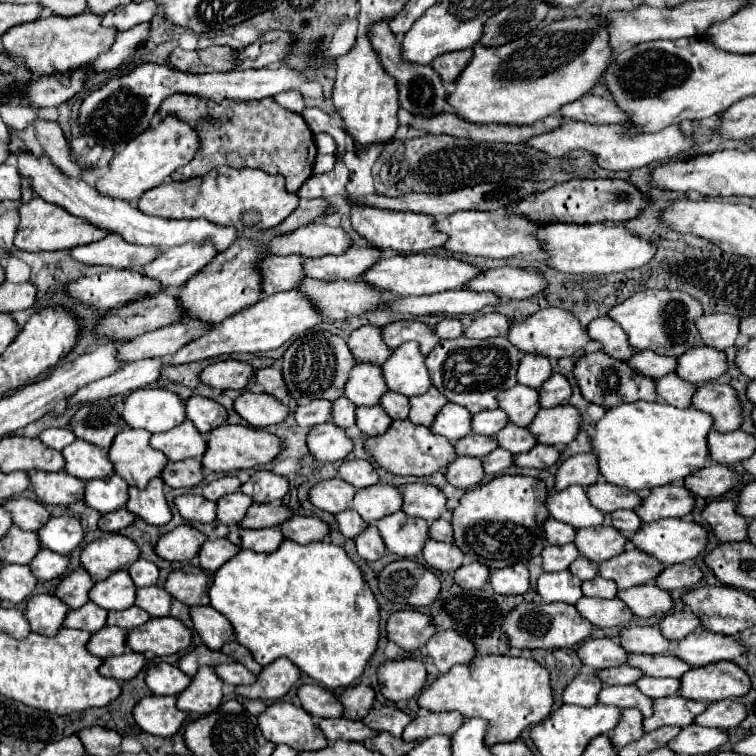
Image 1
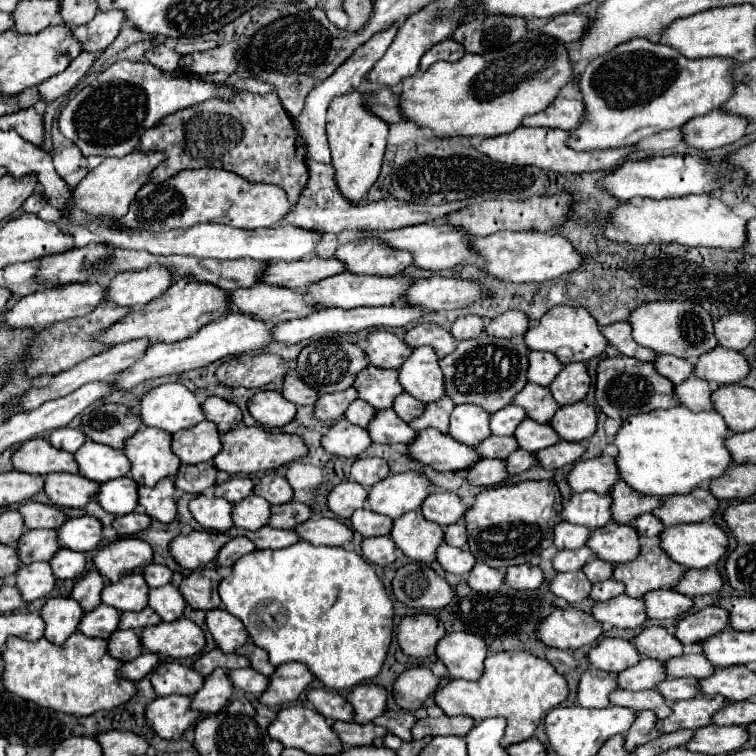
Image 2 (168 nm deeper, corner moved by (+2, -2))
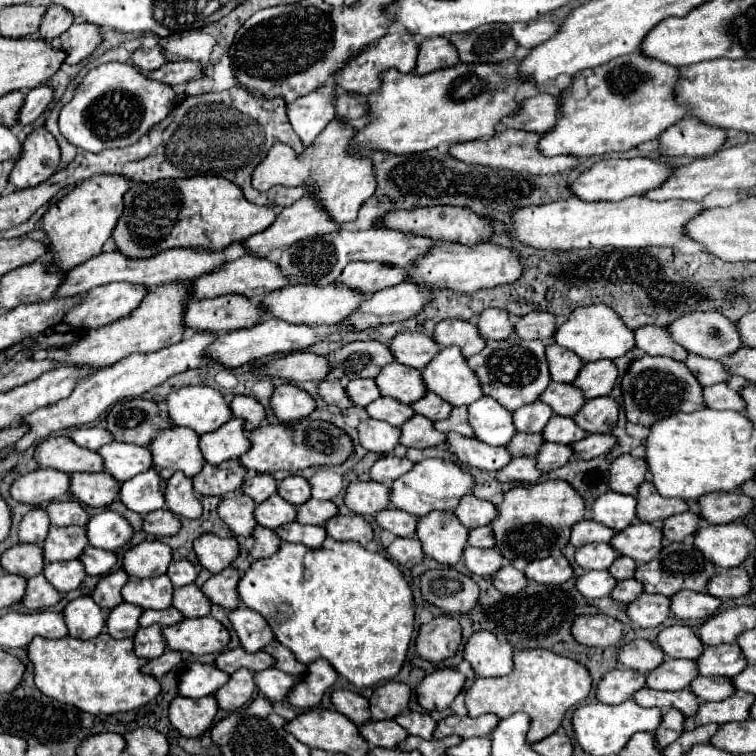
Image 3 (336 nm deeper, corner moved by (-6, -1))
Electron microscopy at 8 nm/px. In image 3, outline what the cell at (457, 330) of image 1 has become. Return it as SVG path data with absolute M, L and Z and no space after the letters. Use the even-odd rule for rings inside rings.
M486 309L480 315L478 329L482 329L482 337L484 339L508 339L514 333L514 323L510 321L510 313L502 311L502 309Z

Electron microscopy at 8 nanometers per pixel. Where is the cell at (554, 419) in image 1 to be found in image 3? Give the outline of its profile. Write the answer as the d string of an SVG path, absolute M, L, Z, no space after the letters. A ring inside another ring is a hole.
M596 397L586 401L586 407L574 415L574 421L588 433L610 433L618 423L620 405L612 397Z

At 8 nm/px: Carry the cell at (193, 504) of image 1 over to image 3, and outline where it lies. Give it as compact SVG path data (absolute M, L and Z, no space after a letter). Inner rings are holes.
M234 495L232 499L224 499L218 505L220 519L240 537L250 537L254 527L258 525L254 519L256 503L246 495Z

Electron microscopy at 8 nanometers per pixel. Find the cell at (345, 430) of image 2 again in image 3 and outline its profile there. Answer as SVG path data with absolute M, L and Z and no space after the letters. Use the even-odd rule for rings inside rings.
M368 419L358 425L358 439L368 451L376 453L390 453L400 441L402 431L398 427L392 427L386 421Z

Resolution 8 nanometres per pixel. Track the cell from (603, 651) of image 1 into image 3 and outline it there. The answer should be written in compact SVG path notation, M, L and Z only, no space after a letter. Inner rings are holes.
M634 639L632 643L628 643L620 649L618 661L624 667L630 667L630 669L636 669L642 673L650 673L658 665L664 663L664 651L660 651L660 647L656 647L654 643L650 643L646 639Z

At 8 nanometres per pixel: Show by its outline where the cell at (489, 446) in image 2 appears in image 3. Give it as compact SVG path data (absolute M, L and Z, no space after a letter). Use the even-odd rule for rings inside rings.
M516 433L514 439L508 443L508 451L514 455L514 457L520 457L520 455L530 455L534 457L538 453L538 449L542 447L544 439L542 439L542 433Z

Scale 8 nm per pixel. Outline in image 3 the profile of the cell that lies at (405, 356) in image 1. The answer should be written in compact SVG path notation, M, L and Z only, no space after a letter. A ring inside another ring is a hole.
M458 347L442 349L422 371L428 391L440 395L450 405L470 405L484 397L478 375L468 367Z

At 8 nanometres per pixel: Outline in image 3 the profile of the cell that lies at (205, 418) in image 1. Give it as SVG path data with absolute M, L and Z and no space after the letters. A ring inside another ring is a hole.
M238 395L238 397L234 397L234 401L230 403L230 409L232 409L234 417L246 419L246 429L248 429L248 431L258 429L260 423L264 421L264 417L266 417L264 407L262 407L254 397Z

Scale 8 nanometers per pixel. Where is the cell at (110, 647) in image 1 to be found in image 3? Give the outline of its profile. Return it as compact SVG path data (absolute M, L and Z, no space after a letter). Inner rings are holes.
M152 625L152 627L140 627L136 637L134 637L134 651L138 657L146 659L156 659L166 651L166 641L162 637L162 627Z

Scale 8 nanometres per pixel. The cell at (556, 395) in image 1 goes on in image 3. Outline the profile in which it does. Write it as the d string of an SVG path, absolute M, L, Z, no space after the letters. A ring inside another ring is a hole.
M600 359L600 361L584 365L578 379L574 381L574 385L582 387L582 391L588 399L594 399L594 397L610 395L610 391L616 385L616 377L618 377L618 369L616 369L614 361Z

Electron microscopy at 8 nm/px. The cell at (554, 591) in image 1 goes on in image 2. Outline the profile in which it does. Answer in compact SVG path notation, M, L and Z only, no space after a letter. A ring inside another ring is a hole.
M570 572L570 574L556 574L550 582L550 592L554 596L562 596L566 602L576 604L588 598L592 588L592 582L586 580L582 572Z

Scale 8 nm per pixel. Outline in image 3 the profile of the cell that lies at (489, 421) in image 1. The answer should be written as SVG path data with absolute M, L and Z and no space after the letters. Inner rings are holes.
M536 401L536 403L530 403L530 405L514 411L514 423L516 423L518 431L540 433L552 415L554 415L554 411L546 403Z

